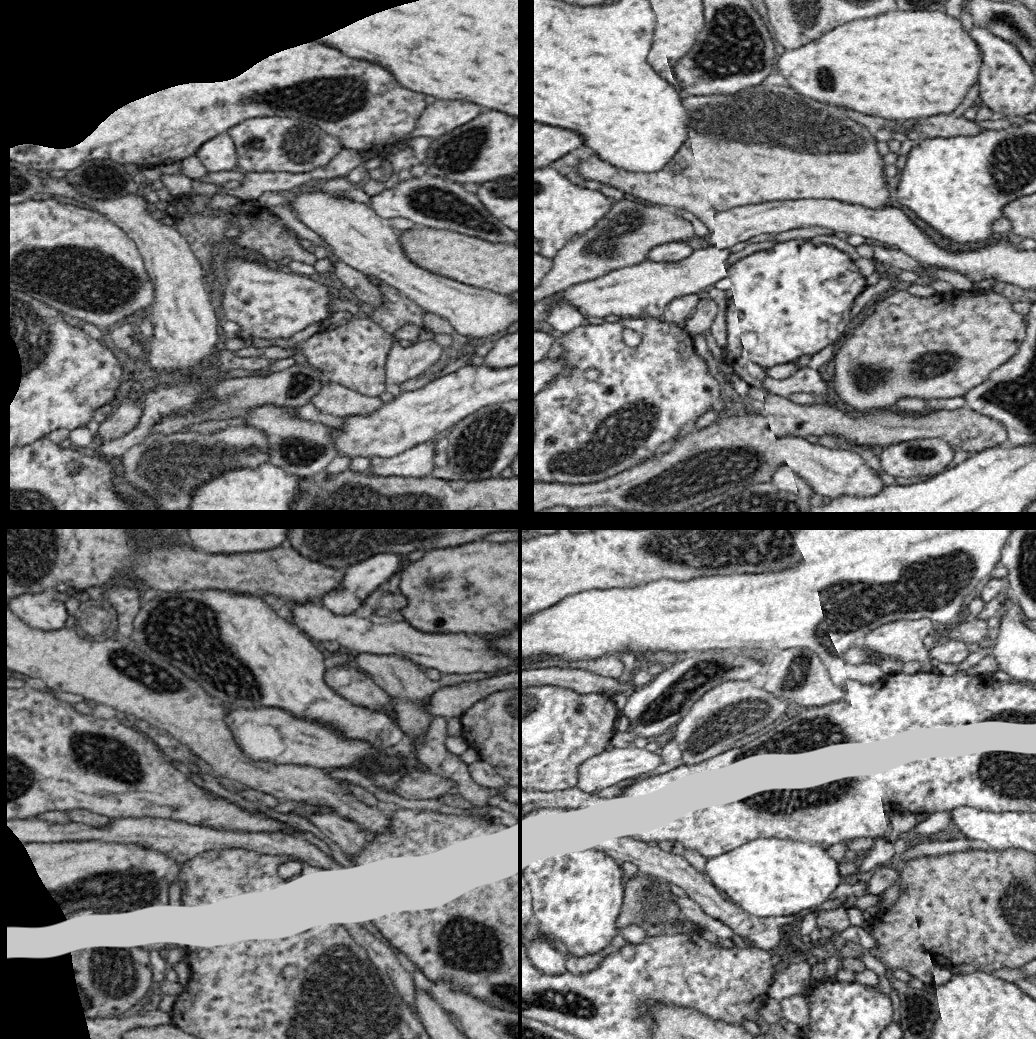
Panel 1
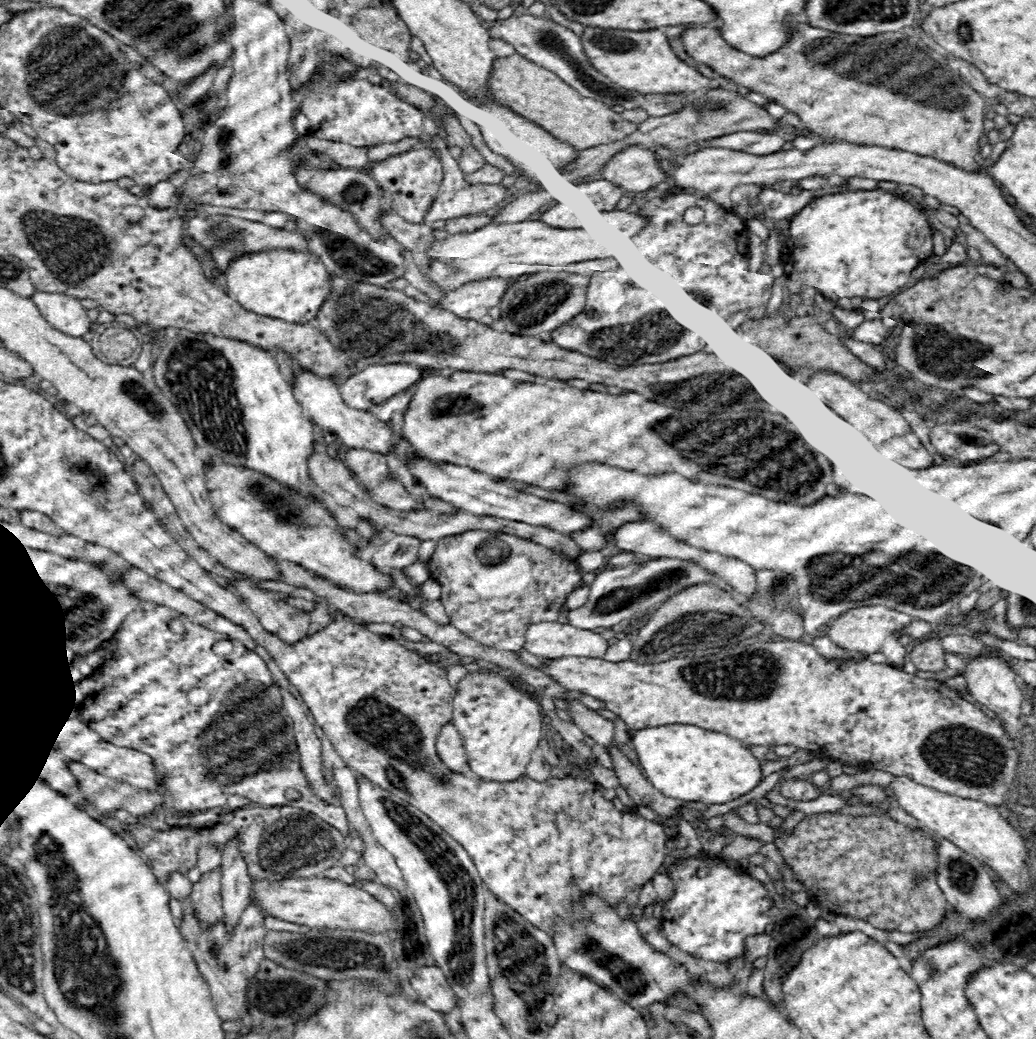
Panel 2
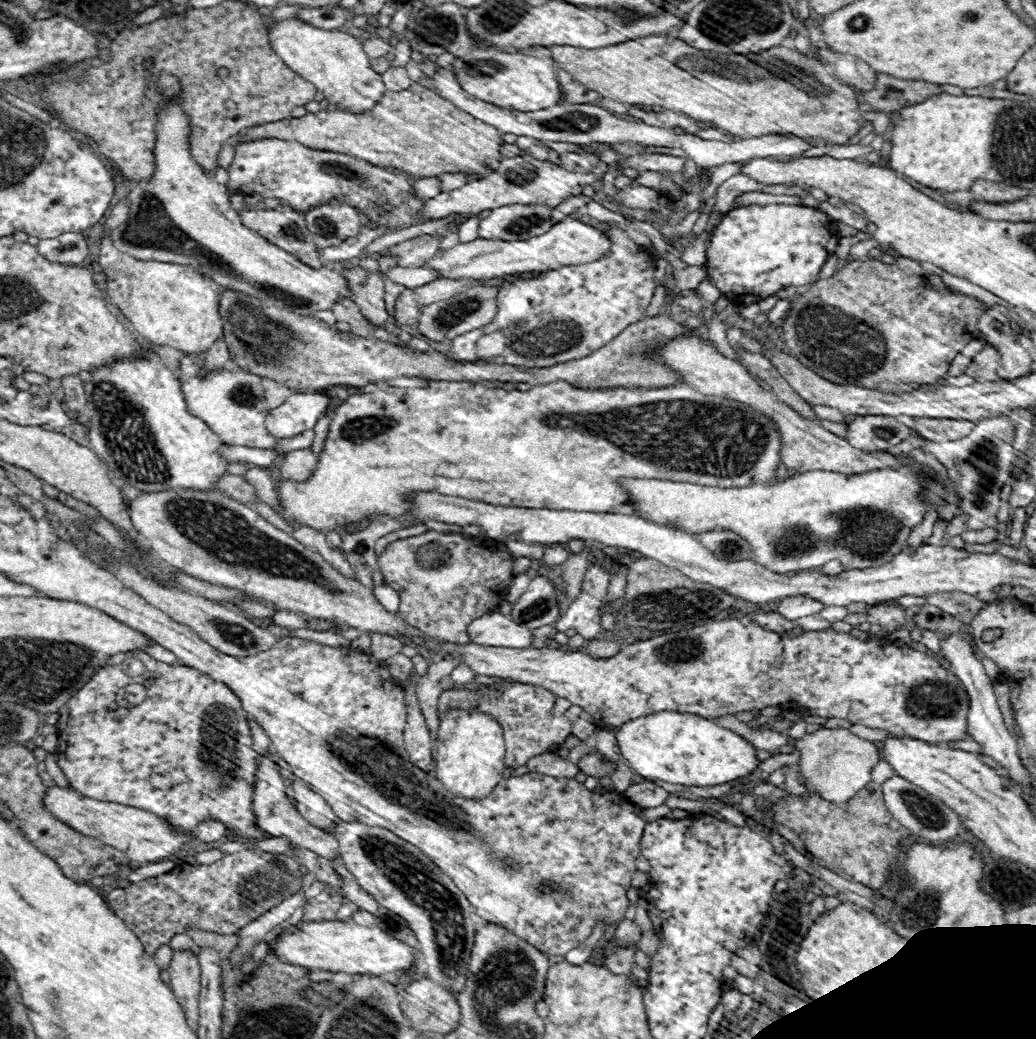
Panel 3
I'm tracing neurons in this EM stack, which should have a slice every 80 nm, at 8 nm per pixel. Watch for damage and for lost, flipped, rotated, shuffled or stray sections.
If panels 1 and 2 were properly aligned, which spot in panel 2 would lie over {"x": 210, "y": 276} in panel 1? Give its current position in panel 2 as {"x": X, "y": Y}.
{"x": 298, "y": 63}

